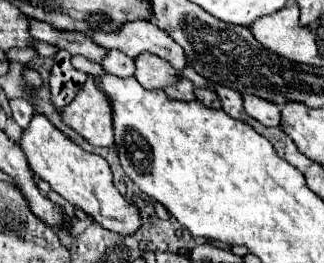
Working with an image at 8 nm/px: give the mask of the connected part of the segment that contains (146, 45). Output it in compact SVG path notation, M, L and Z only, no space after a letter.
M135 20L121 28L121 32L89 32L89 36L103 48L117 48L125 52L127 56L135 58L141 52L157 54L159 58L173 64L173 68L179 72L187 66L187 58L183 48L169 38L165 30L161 30L157 24L149 20Z

